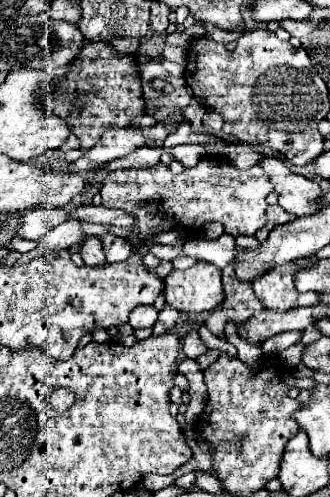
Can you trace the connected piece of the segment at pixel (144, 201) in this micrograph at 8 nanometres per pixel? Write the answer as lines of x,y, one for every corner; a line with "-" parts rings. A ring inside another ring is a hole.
204,156
194,168
186,168
182,174
172,174
162,162
140,170
114,170
106,176
100,194
104,206
122,208
134,216
134,226
126,238
134,246
142,246
160,230
198,232
208,222
220,222
230,236
254,236
268,222
266,196
272,190
270,176
260,166
238,170
226,158

